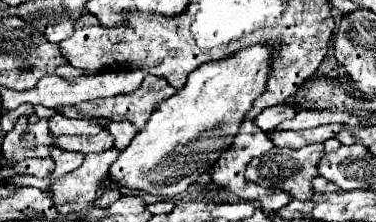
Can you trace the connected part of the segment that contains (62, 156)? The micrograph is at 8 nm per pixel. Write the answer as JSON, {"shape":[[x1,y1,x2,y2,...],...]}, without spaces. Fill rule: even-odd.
{"shape":[[49,147,49,151,43,153,43,155,49,155,49,157,53,157,53,161,55,161,53,179,59,179,59,177,65,175,67,171,73,171,73,169,81,167,81,163,83,163,83,155,81,155,81,153,63,151,63,149,59,149,59,147]]}

